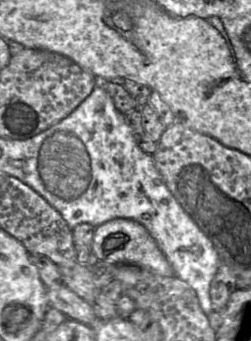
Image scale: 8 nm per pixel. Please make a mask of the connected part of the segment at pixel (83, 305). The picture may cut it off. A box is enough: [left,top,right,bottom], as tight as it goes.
[47,284,98,325]

